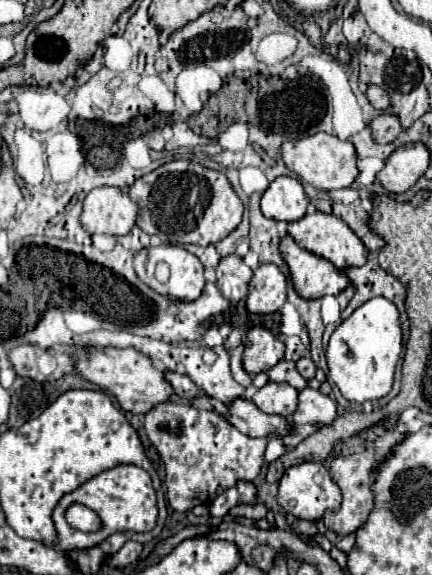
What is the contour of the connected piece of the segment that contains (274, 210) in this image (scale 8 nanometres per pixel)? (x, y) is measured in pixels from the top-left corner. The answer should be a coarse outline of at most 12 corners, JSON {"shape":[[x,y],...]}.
{"shape":[[278,177],[264,191],[266,217],[290,223],[306,215],[298,179]]}

